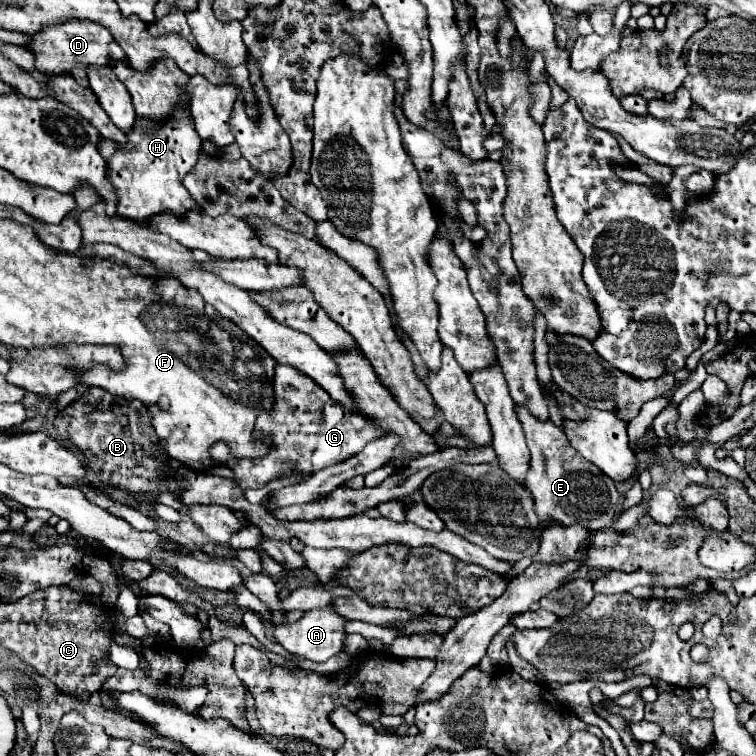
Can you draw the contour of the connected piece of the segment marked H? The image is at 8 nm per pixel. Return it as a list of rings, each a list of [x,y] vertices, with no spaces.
[[[184,108],[174,112],[174,118],[166,124],[138,124],[132,134],[128,134],[126,146],[116,146],[116,142],[100,140],[100,154],[106,160],[106,176],[118,196],[118,214],[138,224],[148,224],[152,216],[162,212],[172,212],[174,216],[186,216],[190,210],[202,210],[198,202],[184,188],[182,180],[186,174],[194,172],[200,156],[202,138],[196,134],[192,120],[186,116]]]

